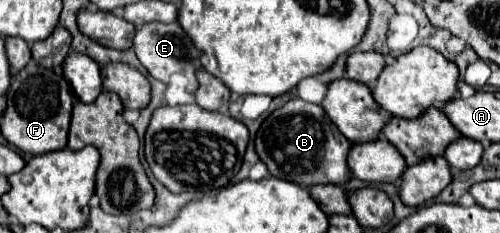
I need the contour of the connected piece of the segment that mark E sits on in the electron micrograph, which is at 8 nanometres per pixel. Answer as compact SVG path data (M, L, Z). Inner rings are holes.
M150 22L150 24L144 24L140 28L136 28L136 34L134 34L134 40L132 40L132 48L140 60L140 64L160 82L168 82L170 76L174 72L180 72L188 78L188 86L186 90L188 92L196 92L198 88L198 80L196 80L196 66L200 64L200 52L196 50L196 46L192 44L190 36L182 30L182 26L178 22L170 22L170 24L164 24L164 22Z

